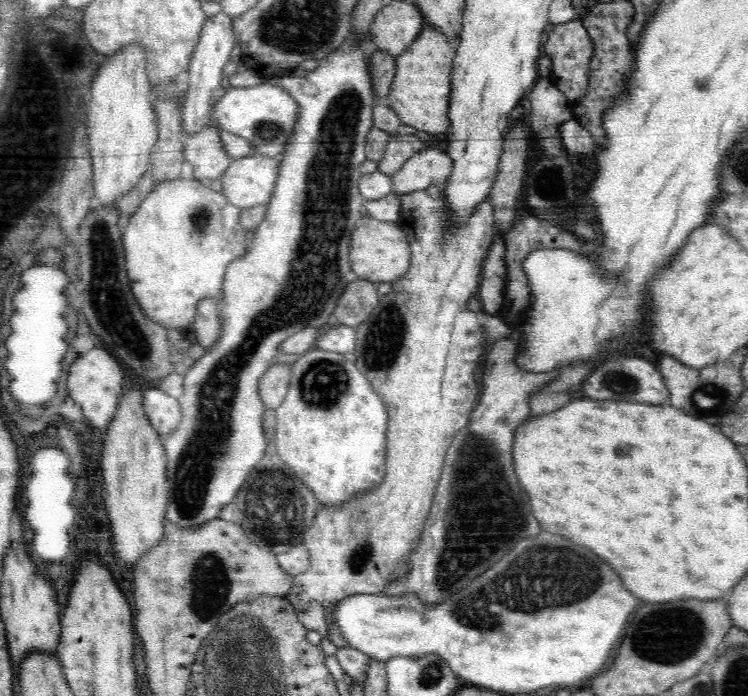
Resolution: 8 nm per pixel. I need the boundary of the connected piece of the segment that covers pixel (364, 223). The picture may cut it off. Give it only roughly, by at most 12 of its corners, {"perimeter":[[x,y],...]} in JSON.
{"perimeter":[[364,215],[351,233],[351,271],[391,282],[408,272],[409,236]]}

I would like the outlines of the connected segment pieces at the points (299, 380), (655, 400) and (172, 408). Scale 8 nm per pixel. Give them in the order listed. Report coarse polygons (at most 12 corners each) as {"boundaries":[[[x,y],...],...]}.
{"boundaries":[[[349,356],[292,363],[274,445],[320,504],[384,480],[388,411]],[[614,356],[582,392],[592,400],[666,404],[662,373],[648,360]],[[159,387],[146,389],[141,403],[162,438],[182,420],[179,399]]]}

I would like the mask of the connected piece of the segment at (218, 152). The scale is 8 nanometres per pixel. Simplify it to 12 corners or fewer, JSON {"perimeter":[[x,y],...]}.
{"perimeter":[[214,123],[182,143],[196,180],[220,179],[233,160]]}

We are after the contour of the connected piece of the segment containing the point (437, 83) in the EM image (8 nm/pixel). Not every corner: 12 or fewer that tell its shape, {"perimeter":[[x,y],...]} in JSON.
{"perimeter":[[422,29],[396,58],[388,106],[443,137],[456,41]]}

